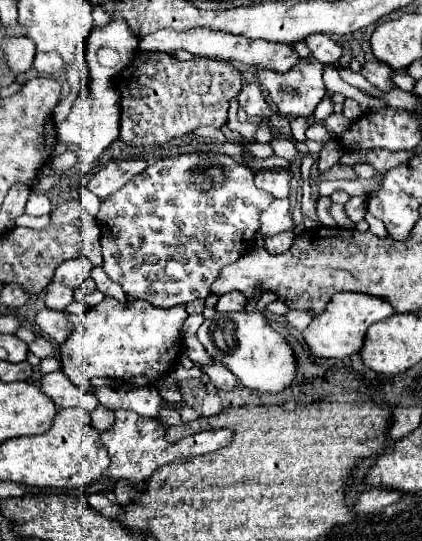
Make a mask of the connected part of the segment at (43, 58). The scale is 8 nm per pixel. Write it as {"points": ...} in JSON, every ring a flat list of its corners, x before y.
{"points":[[37,52,33,66,43,74,55,74,65,68,65,62,57,52]]}

